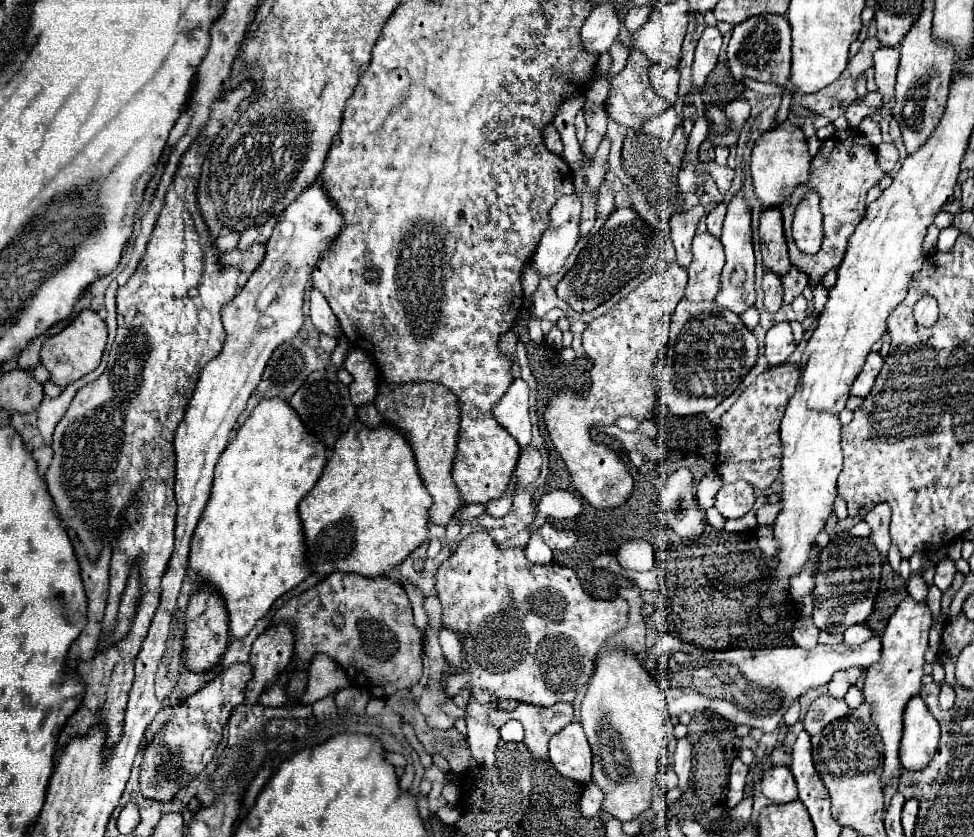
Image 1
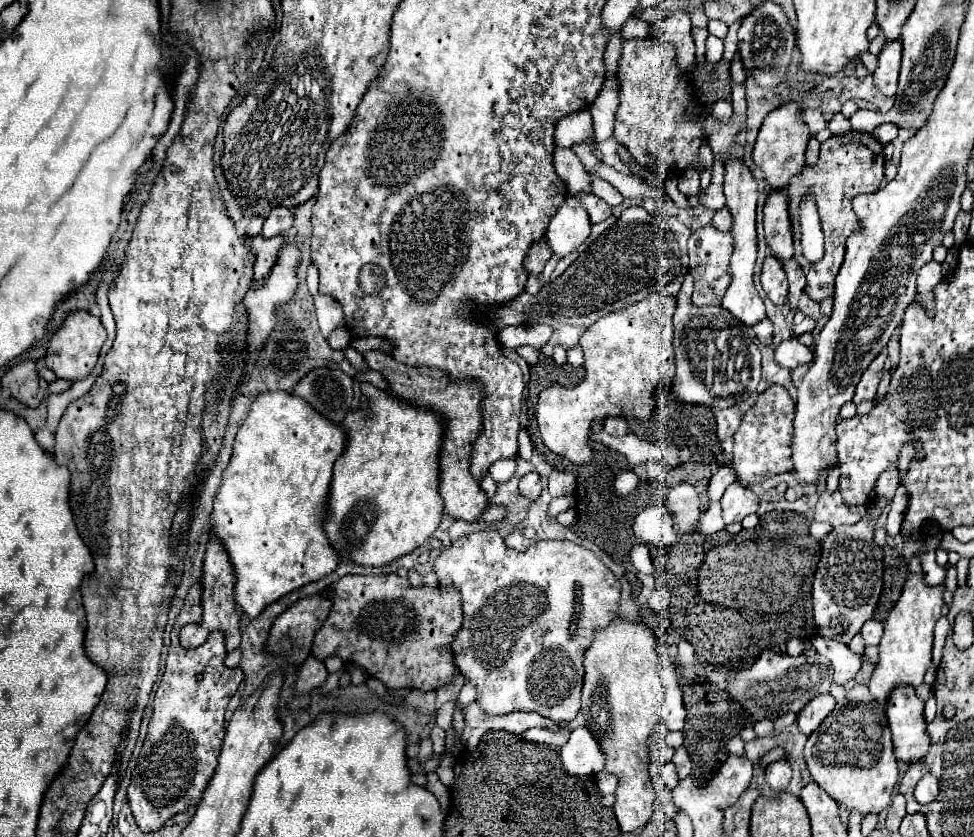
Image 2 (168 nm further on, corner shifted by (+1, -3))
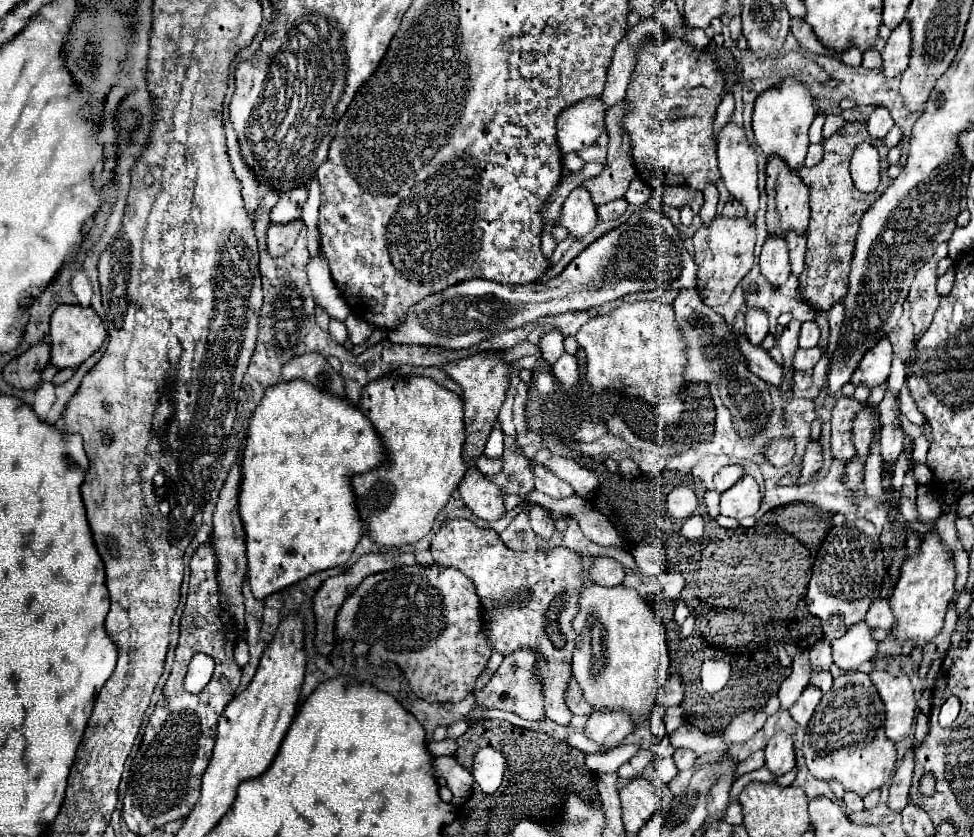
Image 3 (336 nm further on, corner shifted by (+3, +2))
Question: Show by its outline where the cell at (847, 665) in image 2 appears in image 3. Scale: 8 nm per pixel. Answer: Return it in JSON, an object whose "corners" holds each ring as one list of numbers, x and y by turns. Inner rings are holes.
{"corners":[[866,622,854,624,854,628,848,628,846,636,832,642,832,658,834,664,844,670,856,670,862,662,872,660,876,654,876,640,870,636,870,628]]}

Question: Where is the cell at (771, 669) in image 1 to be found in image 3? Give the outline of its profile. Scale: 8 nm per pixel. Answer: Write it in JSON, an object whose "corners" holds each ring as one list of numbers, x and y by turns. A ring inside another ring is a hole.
{"corners":[[826,638,819,639,808,649,812,670,829,670,833,664,832,647]]}

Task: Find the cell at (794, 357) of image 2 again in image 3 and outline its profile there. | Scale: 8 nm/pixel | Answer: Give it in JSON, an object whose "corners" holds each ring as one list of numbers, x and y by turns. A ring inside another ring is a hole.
{"corners":[[818,346,812,348,812,350,802,350,802,348,798,348,798,350,794,352,792,364,794,364,796,370,812,370,820,356,822,356,822,350,820,350]]}

